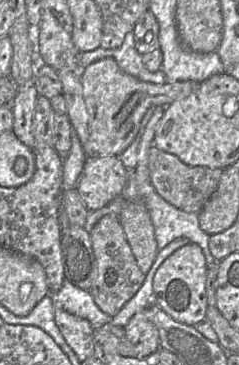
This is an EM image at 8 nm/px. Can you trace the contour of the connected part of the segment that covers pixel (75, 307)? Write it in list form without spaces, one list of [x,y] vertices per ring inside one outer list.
[[[65,275],[61,288],[50,295],[55,309],[86,319],[94,328],[105,325],[112,318],[101,311],[89,291],[74,286]]]

